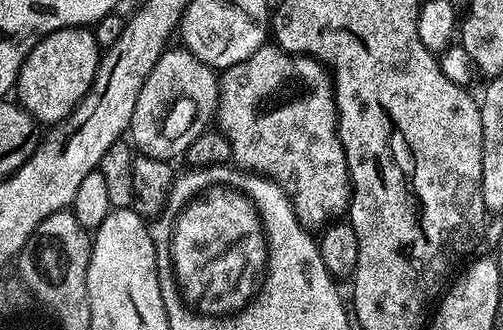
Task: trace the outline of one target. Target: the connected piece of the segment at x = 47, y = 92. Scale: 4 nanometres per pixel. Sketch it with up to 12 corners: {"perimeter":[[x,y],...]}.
{"perimeter":[[90,27],[42,36],[18,103],[55,126],[90,90],[101,49]]}

